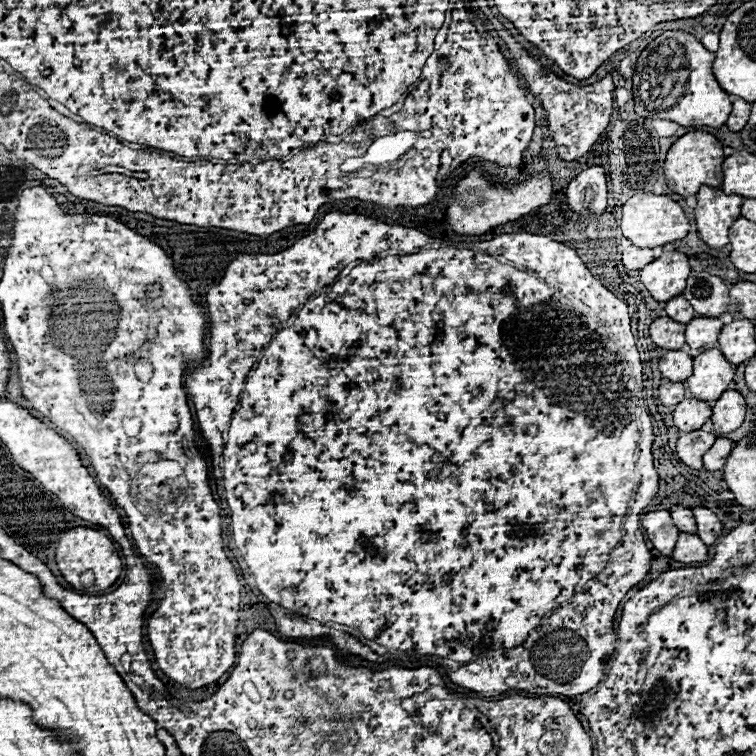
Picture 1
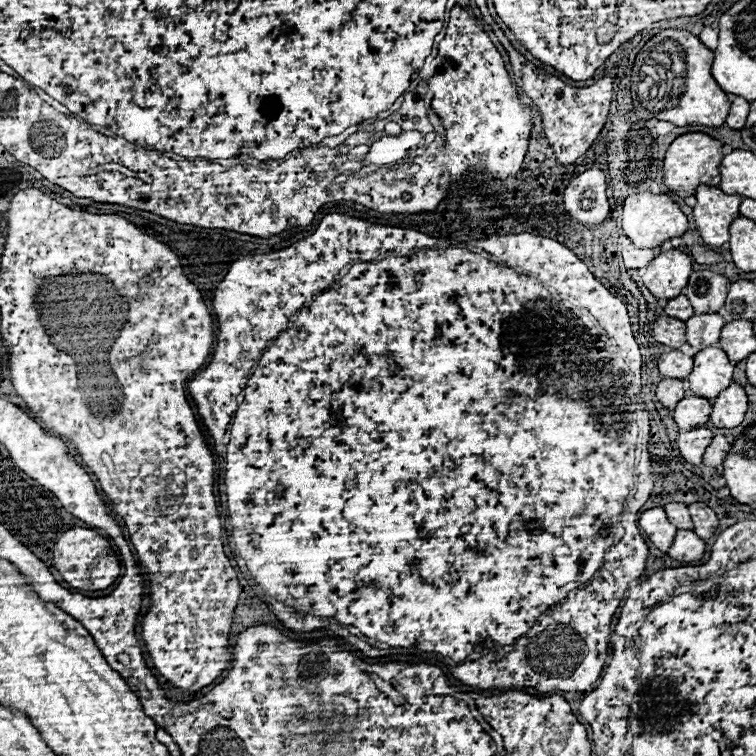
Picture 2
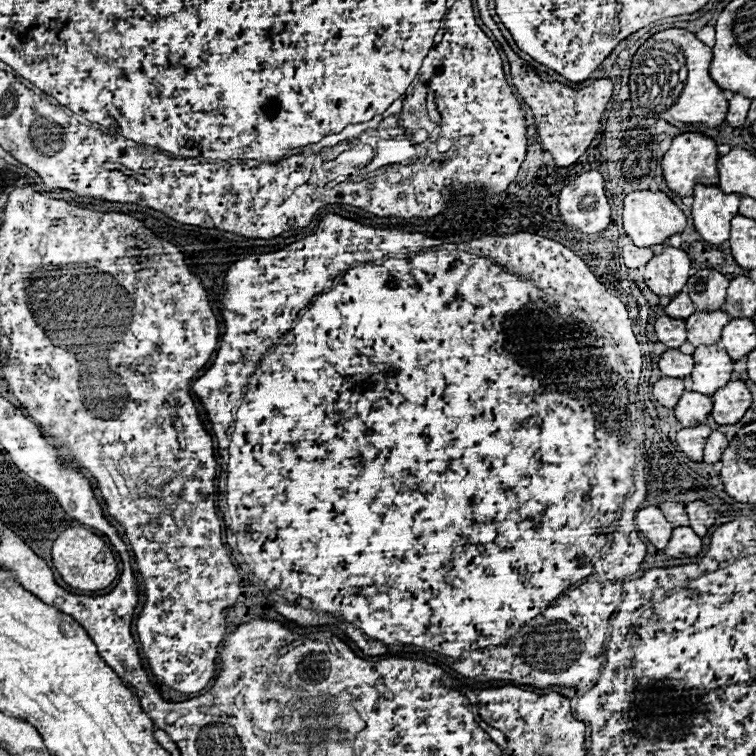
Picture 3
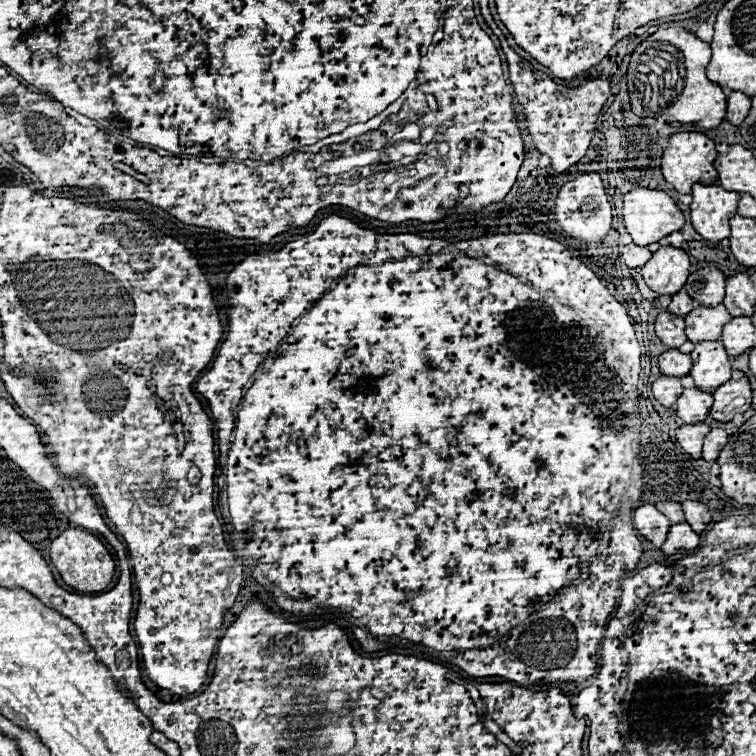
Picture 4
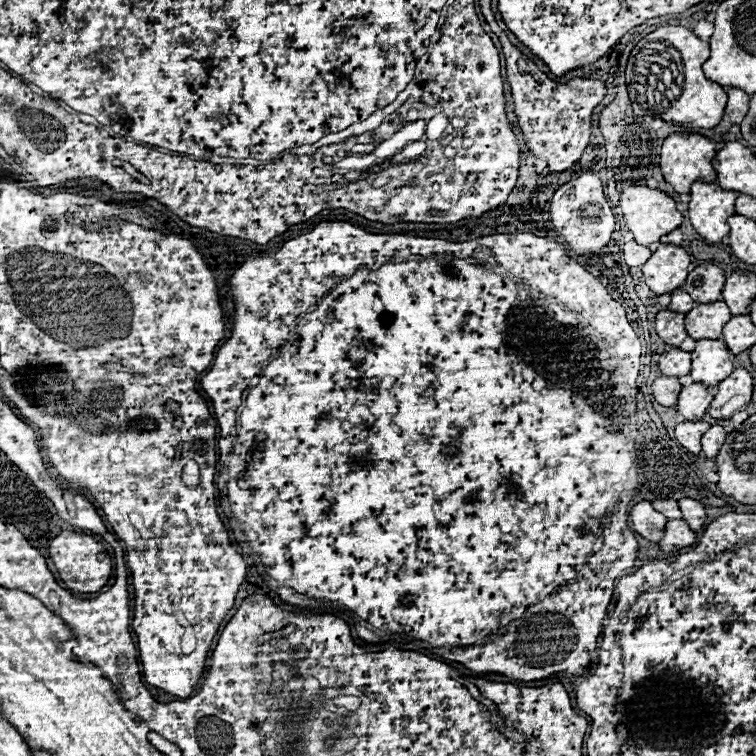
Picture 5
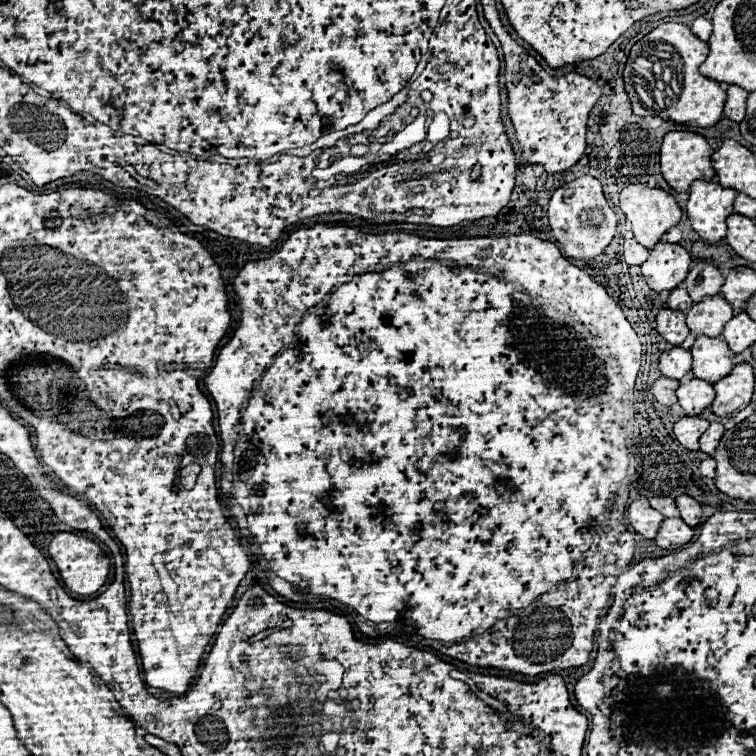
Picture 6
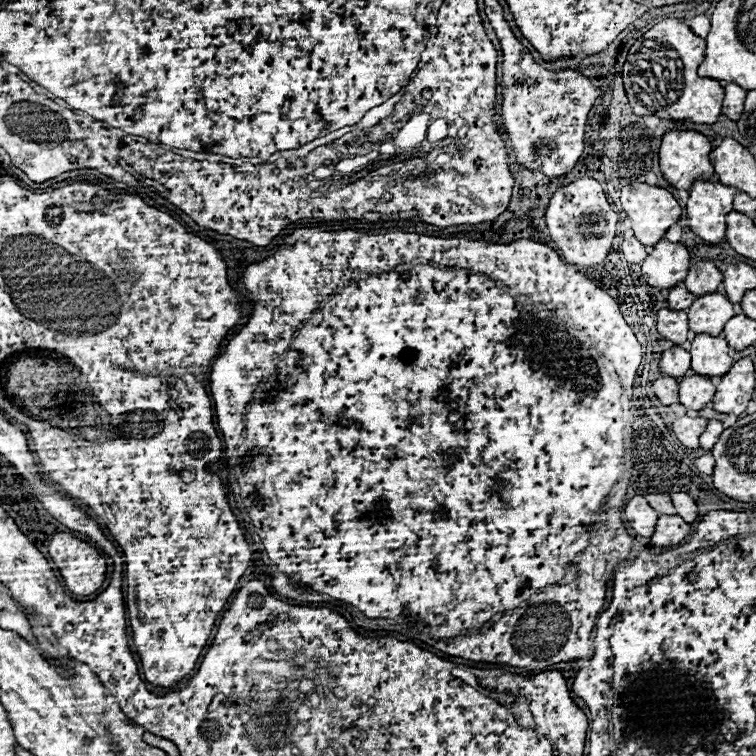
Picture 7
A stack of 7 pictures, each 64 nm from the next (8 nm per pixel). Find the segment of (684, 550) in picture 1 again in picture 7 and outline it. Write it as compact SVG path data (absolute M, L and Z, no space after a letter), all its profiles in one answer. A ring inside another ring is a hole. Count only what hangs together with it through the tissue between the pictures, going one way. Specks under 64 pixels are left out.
M660 514L656 530L650 540L656 546L676 546L682 544L688 534L690 534L690 524L686 524L680 516Z

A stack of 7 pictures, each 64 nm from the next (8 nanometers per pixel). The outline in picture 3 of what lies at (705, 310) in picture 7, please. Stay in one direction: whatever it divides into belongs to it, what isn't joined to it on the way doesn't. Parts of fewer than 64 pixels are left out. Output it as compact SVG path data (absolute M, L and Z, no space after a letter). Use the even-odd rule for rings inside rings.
M696 310L692 316L686 318L688 342L694 346L716 344L720 340L722 326L726 326L728 320L730 320L730 316L722 310L712 310L712 312Z

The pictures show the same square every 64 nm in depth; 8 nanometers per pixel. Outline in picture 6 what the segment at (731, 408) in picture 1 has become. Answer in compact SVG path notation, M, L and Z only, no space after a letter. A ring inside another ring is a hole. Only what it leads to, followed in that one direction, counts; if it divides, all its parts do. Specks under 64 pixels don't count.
M746 362L734 366L734 370L714 384L716 398L710 410L716 416L736 416L750 404L752 388L754 388L754 368ZM738 400L738 402L736 402ZM730 404L736 404L734 410L728 410Z

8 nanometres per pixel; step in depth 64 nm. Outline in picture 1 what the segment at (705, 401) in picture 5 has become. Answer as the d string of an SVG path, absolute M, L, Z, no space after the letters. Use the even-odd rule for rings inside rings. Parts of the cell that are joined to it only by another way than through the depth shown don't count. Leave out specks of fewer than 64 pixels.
M686 398L674 408L672 416L674 416L674 424L678 426L678 430L686 434L686 432L694 432L700 426L704 426L712 416L712 408L704 400Z

